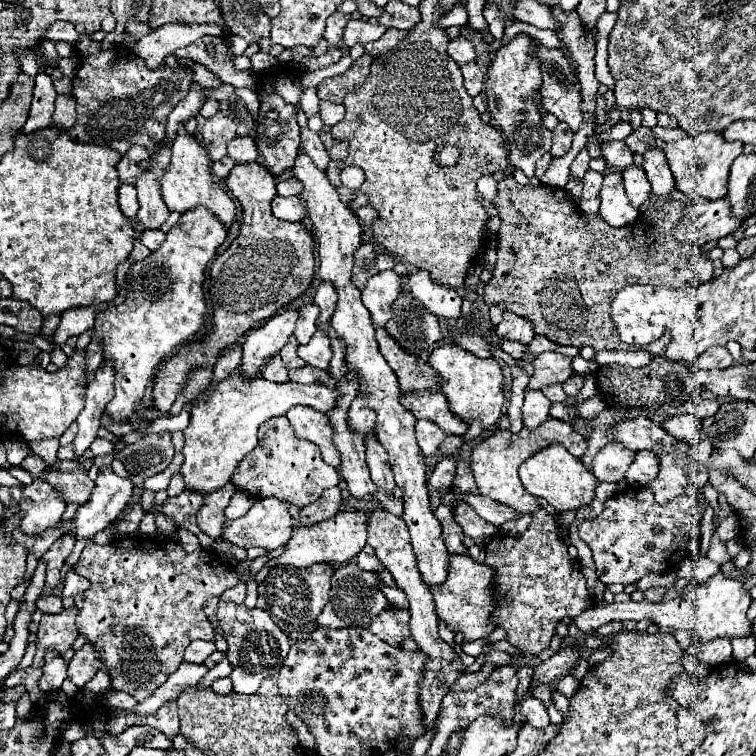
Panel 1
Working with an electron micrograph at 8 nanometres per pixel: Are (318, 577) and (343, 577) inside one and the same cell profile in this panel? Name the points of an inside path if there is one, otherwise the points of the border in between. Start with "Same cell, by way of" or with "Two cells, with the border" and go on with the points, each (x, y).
Two cells, with the border (317, 627), (316, 620), (329, 600), (331, 579), (336, 566)

